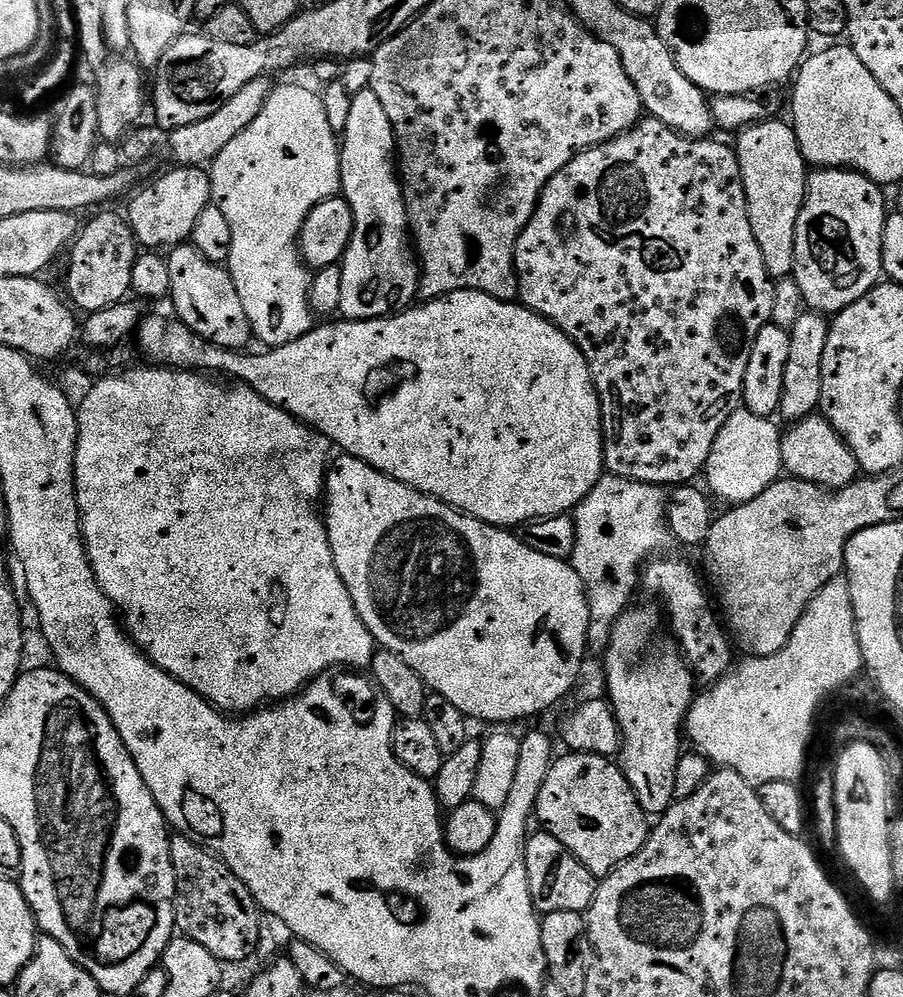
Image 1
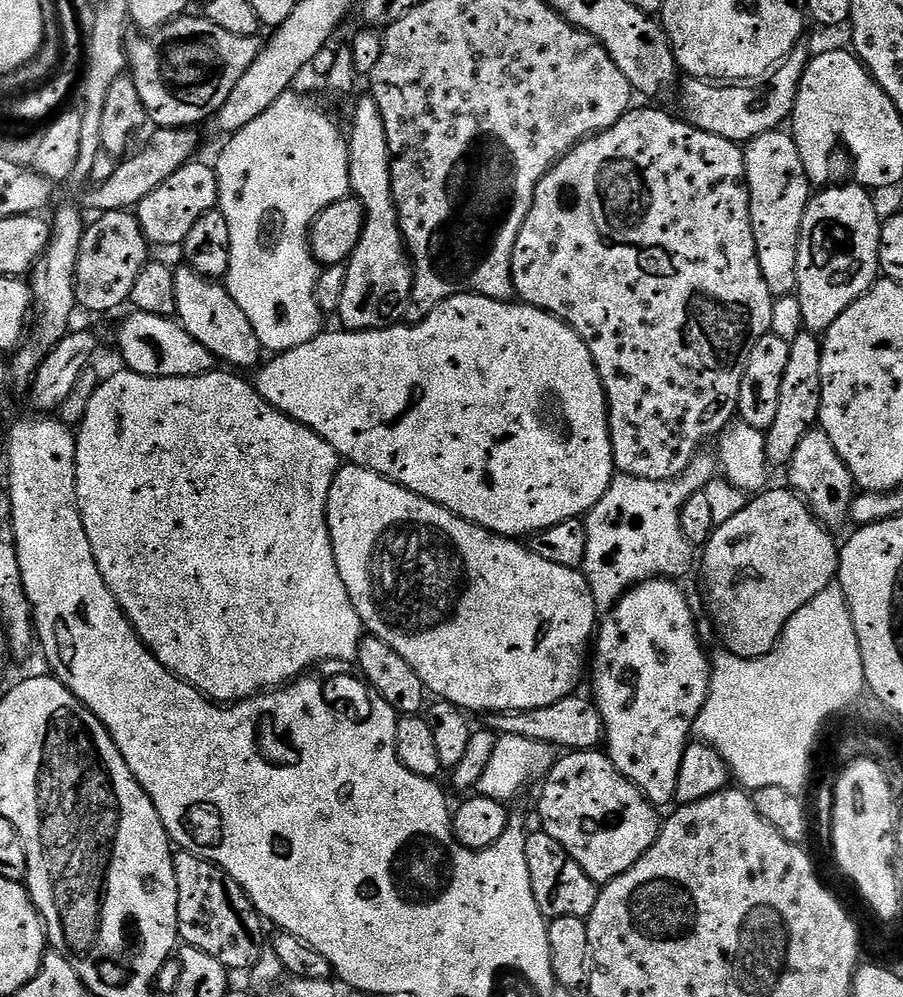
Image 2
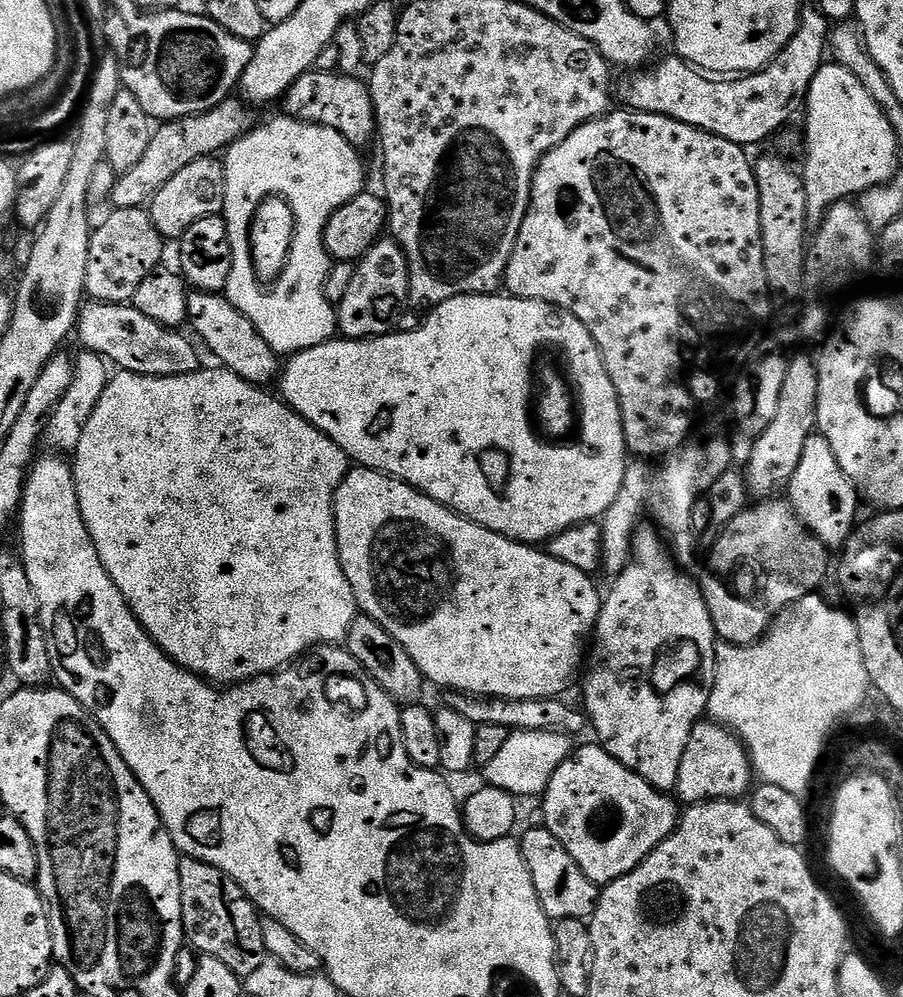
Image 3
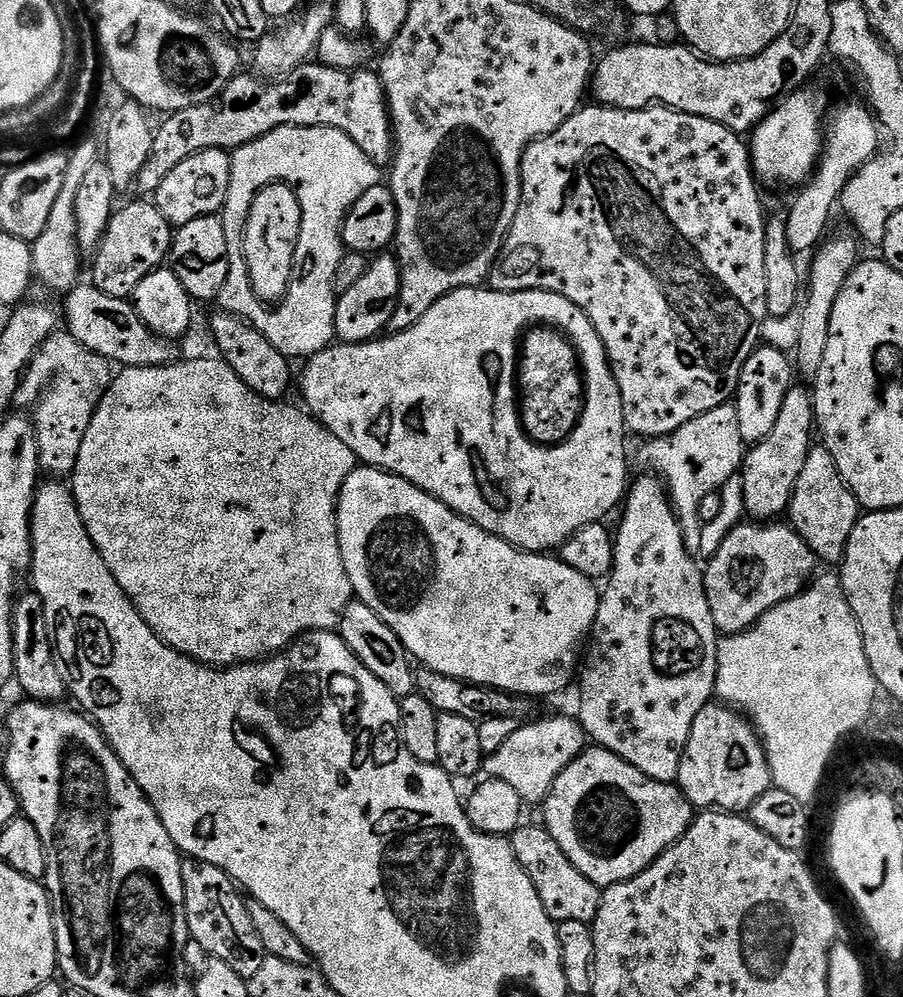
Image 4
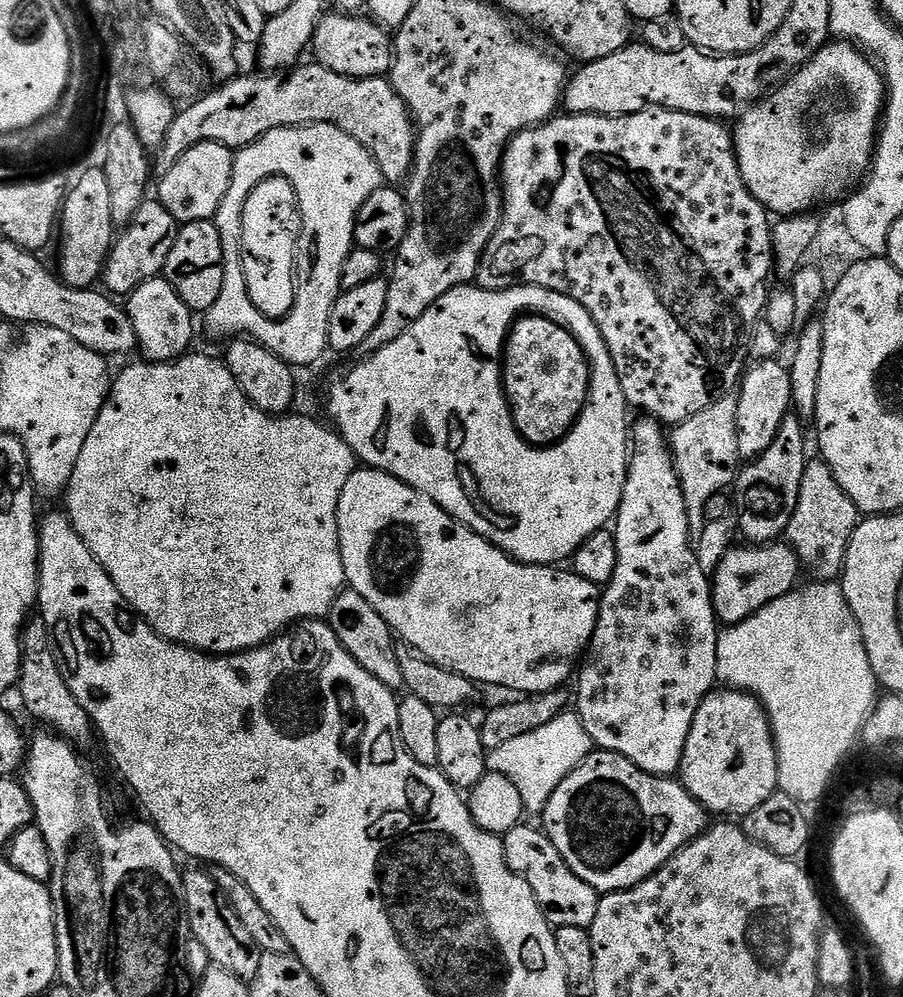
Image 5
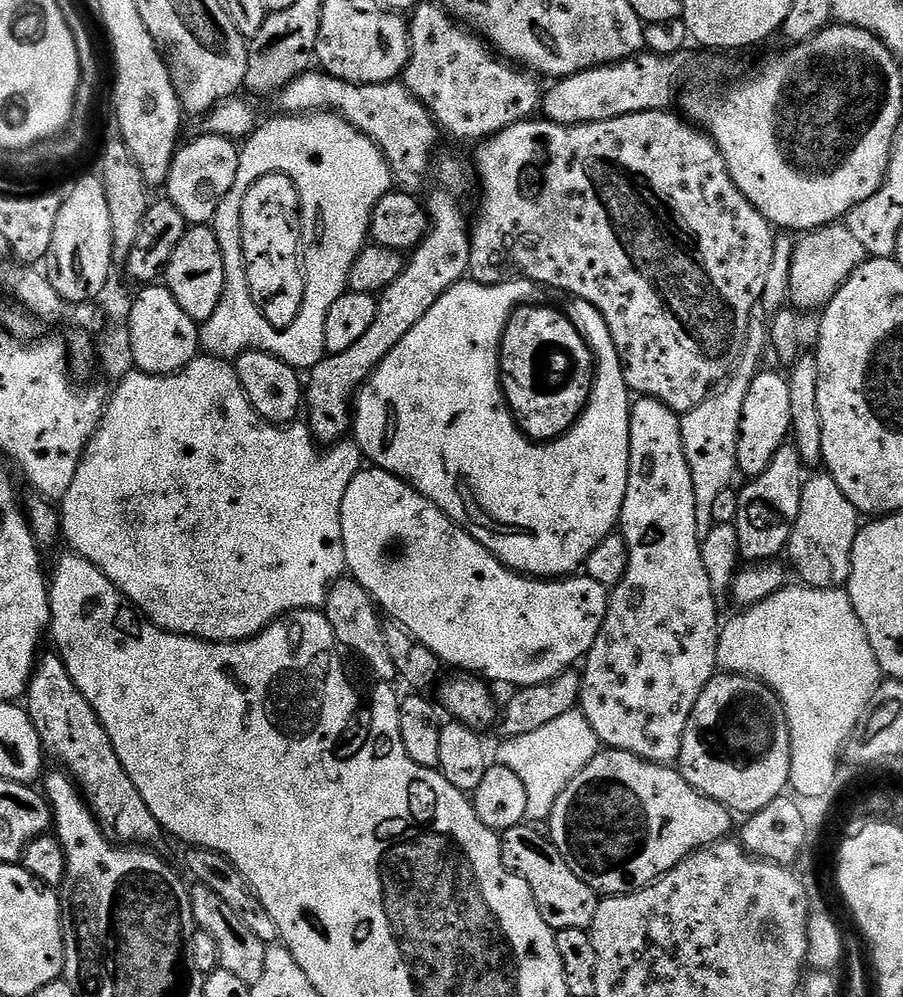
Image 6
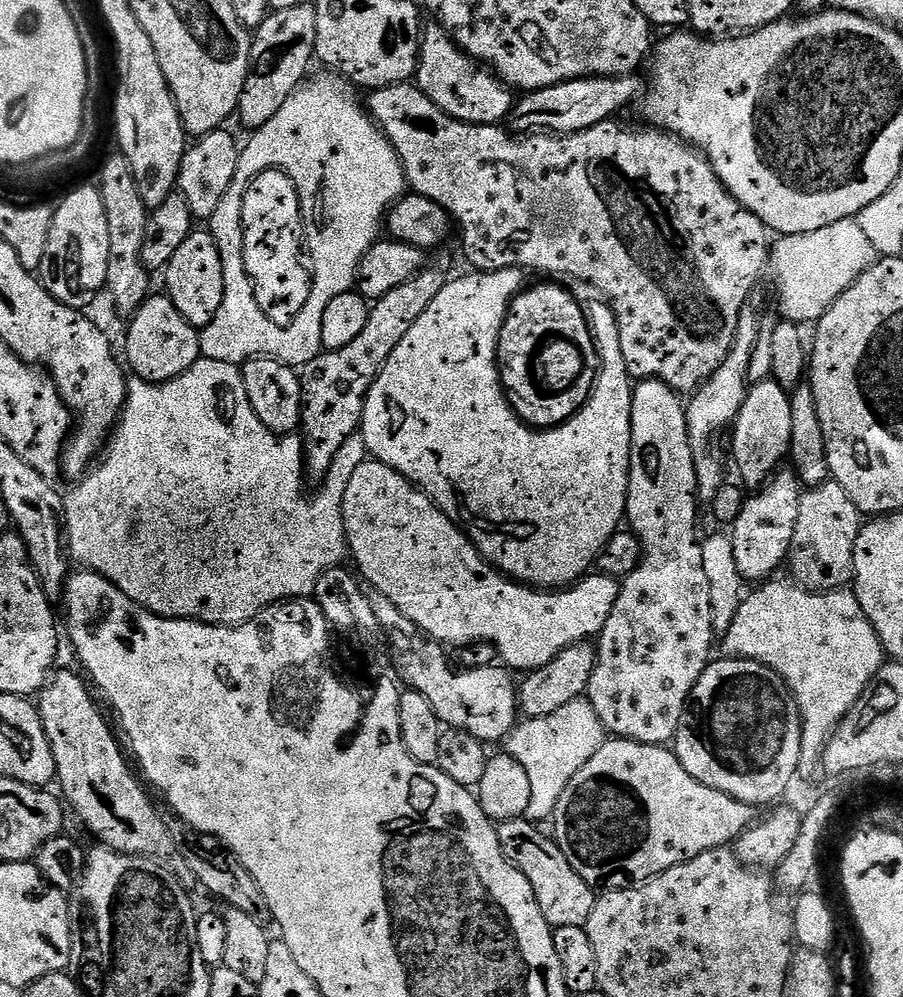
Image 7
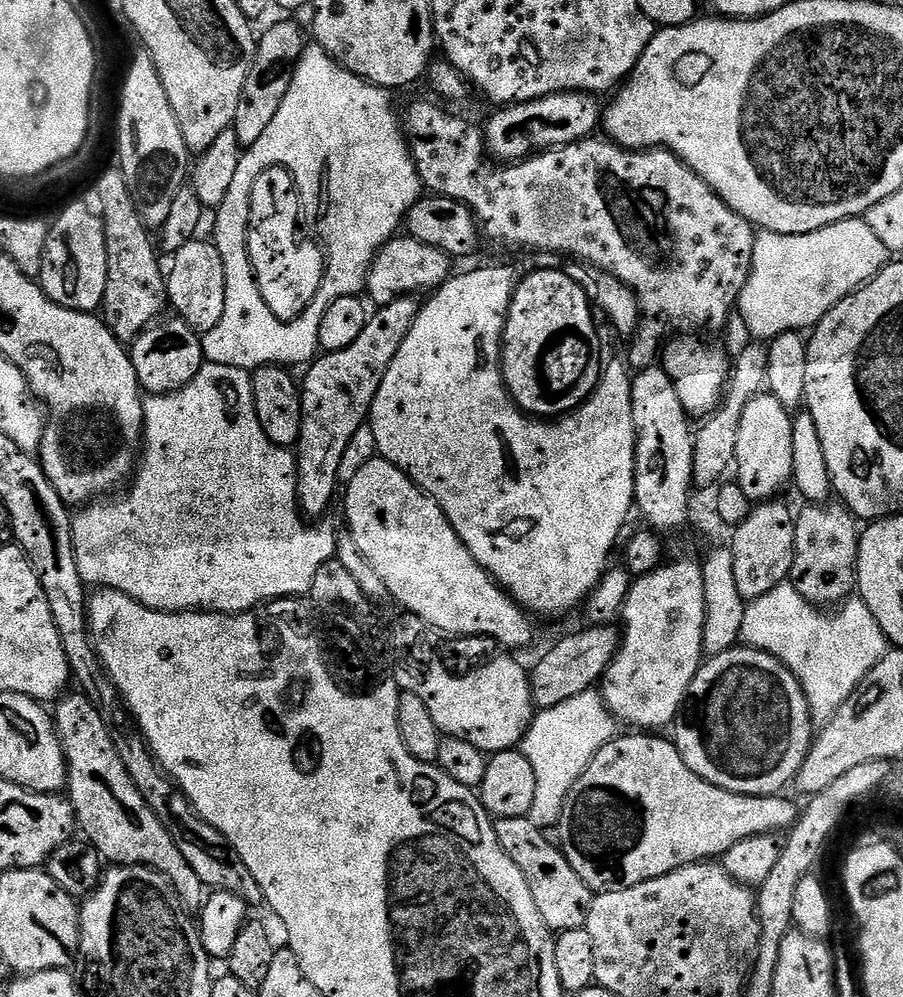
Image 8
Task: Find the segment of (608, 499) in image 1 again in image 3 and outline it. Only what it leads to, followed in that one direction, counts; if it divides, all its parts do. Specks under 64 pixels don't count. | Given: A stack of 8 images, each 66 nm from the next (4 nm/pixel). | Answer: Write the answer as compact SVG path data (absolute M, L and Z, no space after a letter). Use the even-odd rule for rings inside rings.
M704 436L701 440L696 439L689 439L683 448L669 455L663 462L649 462L640 458L629 463L622 478L622 490L618 490L618 498L614 498L599 521L603 571L619 574L630 563L632 536L641 527L643 520L640 519L647 512L657 520L655 523L659 531L670 541L671 551L677 561L684 566L695 562L698 533L692 525L694 506L711 493L718 478L722 478L722 474L726 474L734 464L732 440L729 437Z

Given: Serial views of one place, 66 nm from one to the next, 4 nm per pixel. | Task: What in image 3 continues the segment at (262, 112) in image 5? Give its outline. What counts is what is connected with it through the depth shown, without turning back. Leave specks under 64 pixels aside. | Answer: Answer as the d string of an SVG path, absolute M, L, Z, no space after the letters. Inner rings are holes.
M313 70L302 74L296 81L291 84L287 92L282 97L283 111L287 115L298 119L305 120L308 124L321 124L327 128L333 128L334 131L340 132L351 142L357 150L364 150L368 143L373 143L376 131L376 114L372 105L372 94L367 83L360 81L359 75L345 76L339 71L321 72ZM229 98L202 114L163 121L153 131L150 146L146 146L146 151L142 154L142 162L117 175L116 185L110 197L111 207L144 208L151 205L158 190L162 190L162 186L166 186L166 182L170 182L170 178L174 178L178 170L190 166L190 162L195 160L223 153L245 132L251 132L254 127L251 110L253 111L243 99Z

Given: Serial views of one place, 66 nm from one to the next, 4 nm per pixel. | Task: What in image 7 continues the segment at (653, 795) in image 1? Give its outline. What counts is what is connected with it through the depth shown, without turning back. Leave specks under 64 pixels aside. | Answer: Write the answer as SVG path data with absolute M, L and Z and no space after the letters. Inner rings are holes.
M641 380L632 389L632 449L630 450L630 470L628 472L628 510L626 513L627 527L640 541L642 553L640 562L629 576L623 577L618 602L614 602L614 610L610 610L610 618L606 618L606 626L595 641L596 665L594 674L590 674L590 682L586 698L594 706L594 714L602 722L605 733L622 740L633 740L639 744L658 744L668 746L676 739L678 722L682 718L684 709L688 706L688 699L692 696L698 678L706 670L706 666L713 659L712 639L712 603L710 602L710 582L706 578L706 569L702 567L701 537L696 537L696 467L692 457L692 447L688 437L688 414L685 401L681 393L666 386L661 380Z

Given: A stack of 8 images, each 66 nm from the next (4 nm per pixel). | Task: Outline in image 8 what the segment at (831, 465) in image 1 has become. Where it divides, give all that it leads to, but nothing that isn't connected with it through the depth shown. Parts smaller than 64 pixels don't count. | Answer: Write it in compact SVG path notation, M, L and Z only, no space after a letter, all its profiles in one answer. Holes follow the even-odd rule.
M825 502L804 506L796 516L794 566L790 583L802 598L817 606L839 605L853 595L856 587L856 559L861 529L843 503Z

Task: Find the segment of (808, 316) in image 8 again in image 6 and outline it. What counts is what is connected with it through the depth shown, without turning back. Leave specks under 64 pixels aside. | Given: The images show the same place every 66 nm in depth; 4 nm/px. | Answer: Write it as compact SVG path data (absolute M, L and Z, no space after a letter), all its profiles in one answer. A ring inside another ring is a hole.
M840 222L830 224L827 228L817 228L816 231L807 233L801 240L793 250L790 300L797 309L820 310L846 282L846 278L850 278L852 271L864 263L866 253L862 242L858 242L858 238L854 238L854 234L850 234L850 230Z

